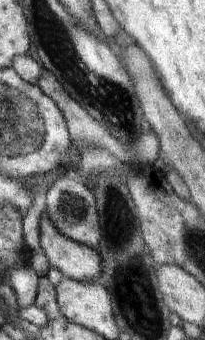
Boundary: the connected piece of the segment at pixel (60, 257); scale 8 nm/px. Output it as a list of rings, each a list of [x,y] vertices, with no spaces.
[[[45,213],[40,221],[40,247],[49,265],[57,268],[66,278],[74,279],[78,283],[98,283],[98,253],[87,245],[80,245],[58,233]]]

